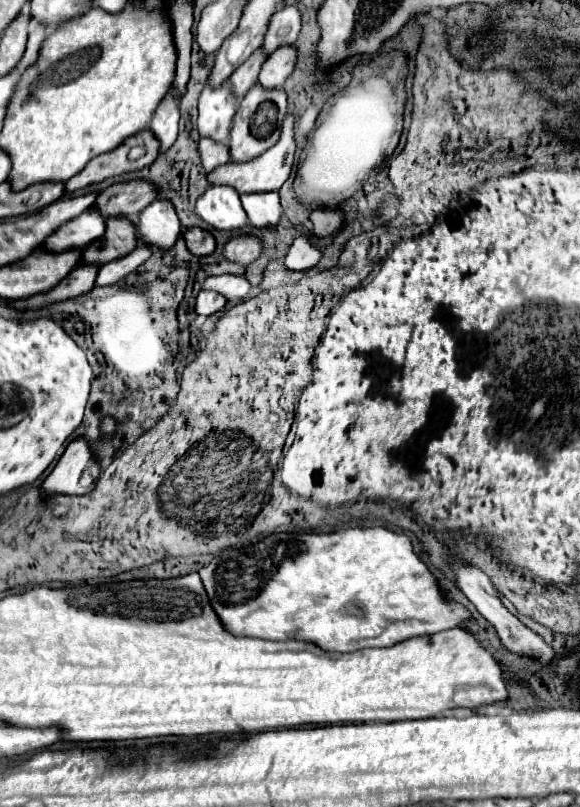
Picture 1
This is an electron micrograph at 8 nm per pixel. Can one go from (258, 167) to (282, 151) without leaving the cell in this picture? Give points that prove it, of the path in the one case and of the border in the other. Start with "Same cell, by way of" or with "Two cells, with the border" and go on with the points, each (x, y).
Same cell, by way of (270, 160)

